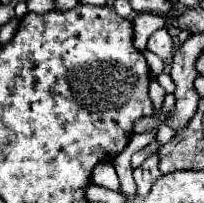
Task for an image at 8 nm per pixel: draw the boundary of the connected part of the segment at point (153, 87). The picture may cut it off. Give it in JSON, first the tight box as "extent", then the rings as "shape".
{"extent":[150,79,166,111],"shape":[[[152,79],[152,81],[150,81],[150,99],[152,99],[156,111],[162,107],[162,99],[164,99],[164,95],[166,95],[166,91],[158,85],[156,79]]]}

